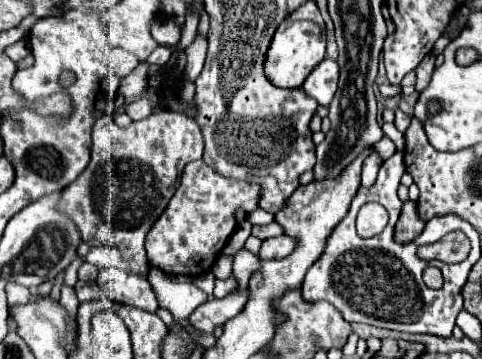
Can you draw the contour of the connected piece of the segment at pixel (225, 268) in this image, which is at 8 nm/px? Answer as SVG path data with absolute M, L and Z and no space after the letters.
M220 254L218 260L216 260L214 266L212 266L214 276L220 278L220 280L230 278L230 274L232 274L232 262L234 262L234 258L232 258L230 254Z

